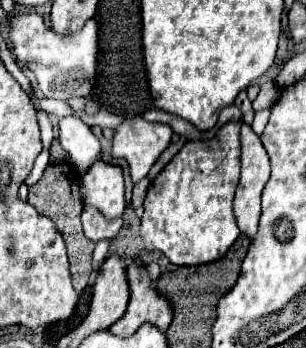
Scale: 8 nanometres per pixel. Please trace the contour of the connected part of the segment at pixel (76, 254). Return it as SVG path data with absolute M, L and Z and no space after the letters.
M65 162L47 164L41 180L29 188L27 202L55 222L55 226L61 232L65 246L67 246L67 256L69 256L71 276L73 276L73 288L77 292L83 292L83 288L87 286L87 280L93 272L91 256L93 256L95 242L87 240L83 230L81 230L81 218L79 216L81 216L81 210L83 210L83 202L81 202L81 196L79 196L79 174L73 168L69 168L69 164L65 164Z

